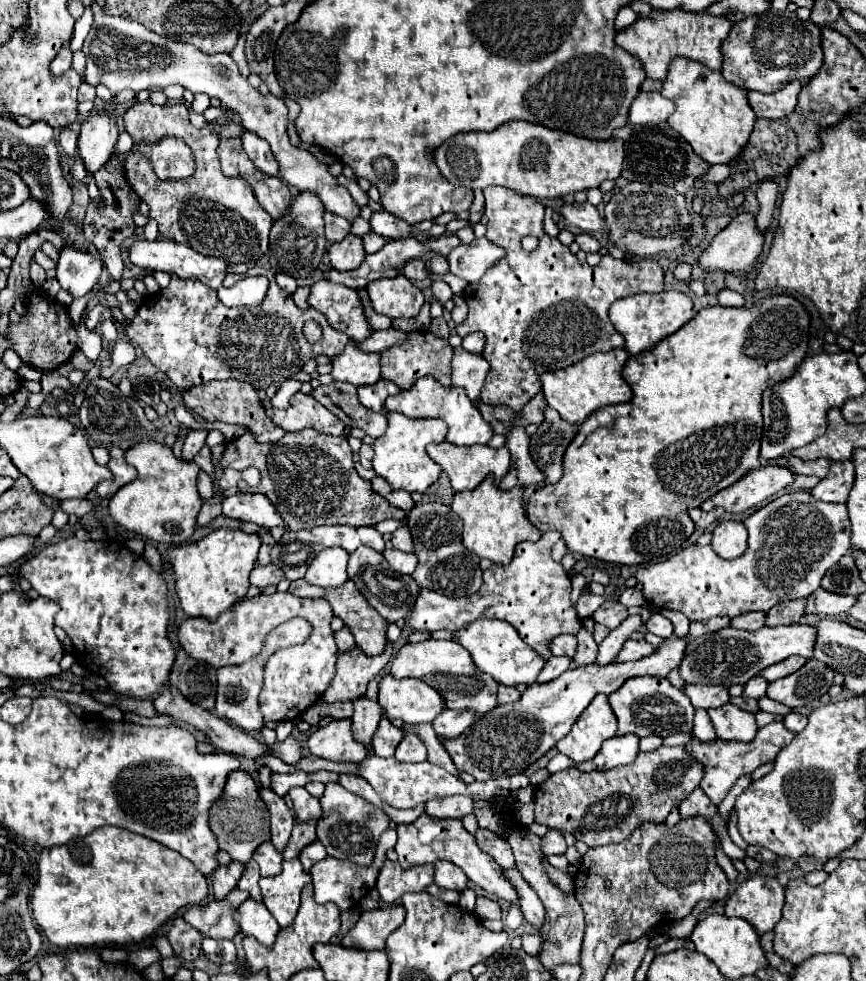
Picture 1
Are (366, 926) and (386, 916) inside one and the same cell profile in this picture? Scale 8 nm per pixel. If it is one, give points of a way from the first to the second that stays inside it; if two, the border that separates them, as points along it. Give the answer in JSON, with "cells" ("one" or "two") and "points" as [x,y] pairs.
{"cells":"one","points":[[369,931]]}

